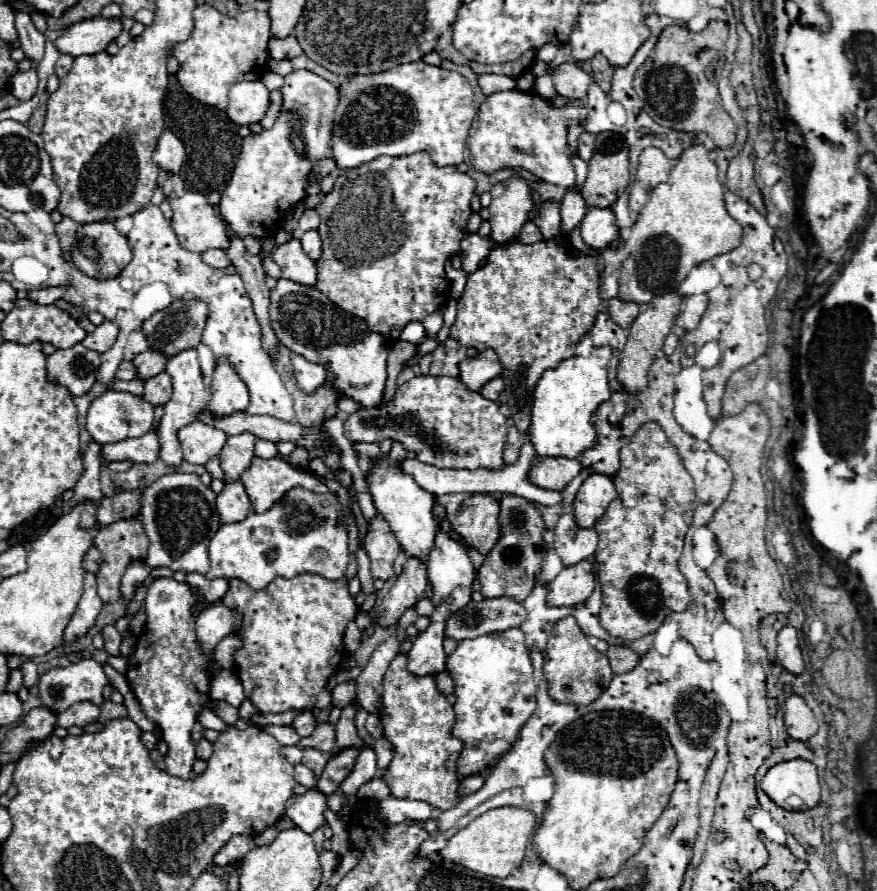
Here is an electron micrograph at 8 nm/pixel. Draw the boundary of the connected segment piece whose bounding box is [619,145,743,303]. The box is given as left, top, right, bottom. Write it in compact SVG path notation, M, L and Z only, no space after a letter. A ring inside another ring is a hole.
M691 145L681 153L677 165L671 169L669 179L651 191L649 203L639 211L639 219L631 227L631 235L625 243L629 257L623 261L619 277L619 299L649 303L657 293L669 293L677 289L695 265L735 249L741 243L741 231L741 225L733 221L725 209L723 185L717 179L717 165L711 161L709 151L703 145Z

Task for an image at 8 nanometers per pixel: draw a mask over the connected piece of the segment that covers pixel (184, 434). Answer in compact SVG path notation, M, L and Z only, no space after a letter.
M193 421L179 429L179 441L183 447L183 459L193 465L205 465L209 459L219 457L227 441L227 435L201 421Z

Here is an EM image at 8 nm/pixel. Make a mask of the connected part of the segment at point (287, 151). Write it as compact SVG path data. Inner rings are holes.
M293 71L285 77L281 93L283 109L275 127L263 129L261 135L251 133L243 139L233 177L221 195L219 213L239 237L253 235L261 239L279 231L279 215L305 199L305 177L313 161L329 155L333 113L339 101L337 87L311 71Z

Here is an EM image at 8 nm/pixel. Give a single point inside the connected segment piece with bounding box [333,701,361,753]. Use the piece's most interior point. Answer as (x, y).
(346, 735)

